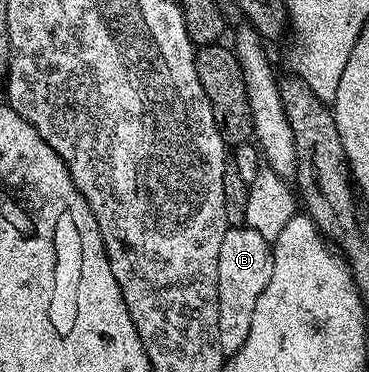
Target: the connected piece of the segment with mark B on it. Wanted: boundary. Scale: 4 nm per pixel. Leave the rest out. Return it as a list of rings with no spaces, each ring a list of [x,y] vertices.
[[[242,226],[228,227],[221,242],[221,258],[217,262],[217,294],[219,295],[219,317],[217,318],[217,338],[221,342],[221,350],[225,354],[234,354],[245,346],[245,338],[249,338],[249,326],[253,326],[253,310],[257,310],[257,300],[269,286],[269,278],[273,274],[272,245],[257,230]]]

